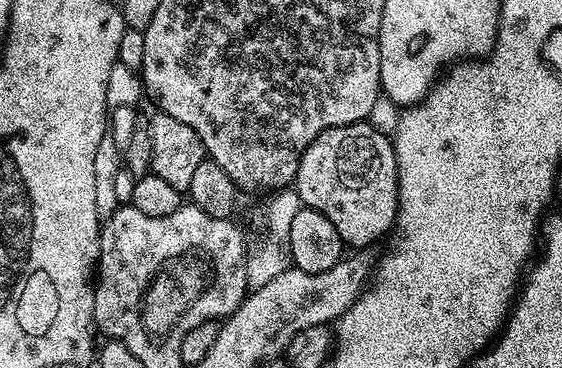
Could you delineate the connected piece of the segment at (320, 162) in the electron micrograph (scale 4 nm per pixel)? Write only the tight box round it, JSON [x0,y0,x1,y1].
[295,121,397,248]

